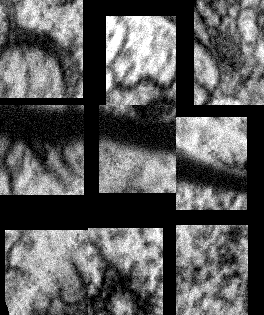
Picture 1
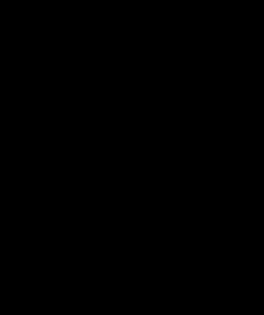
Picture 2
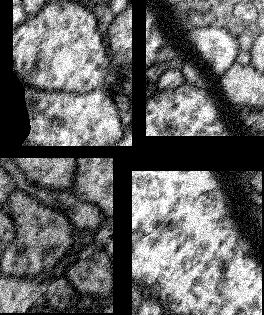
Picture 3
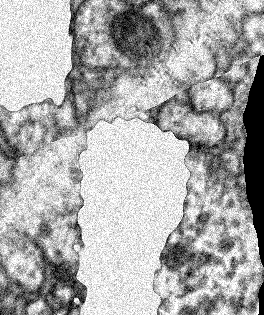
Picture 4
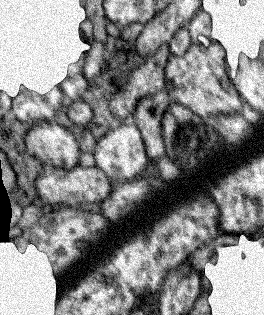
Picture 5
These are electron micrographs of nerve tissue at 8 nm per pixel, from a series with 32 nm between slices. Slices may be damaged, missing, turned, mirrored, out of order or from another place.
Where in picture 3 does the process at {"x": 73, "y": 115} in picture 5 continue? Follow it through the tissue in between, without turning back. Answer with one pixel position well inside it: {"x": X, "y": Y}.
{"x": 243, "y": 11}

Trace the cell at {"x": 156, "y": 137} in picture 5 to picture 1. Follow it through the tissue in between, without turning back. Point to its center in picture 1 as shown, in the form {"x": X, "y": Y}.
{"x": 204, "y": 69}

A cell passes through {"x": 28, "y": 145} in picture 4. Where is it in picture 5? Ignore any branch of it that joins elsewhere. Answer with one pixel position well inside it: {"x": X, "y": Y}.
{"x": 248, "y": 182}

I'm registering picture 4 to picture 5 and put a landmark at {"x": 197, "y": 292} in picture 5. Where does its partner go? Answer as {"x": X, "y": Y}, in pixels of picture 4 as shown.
{"x": 2, "y": 260}

